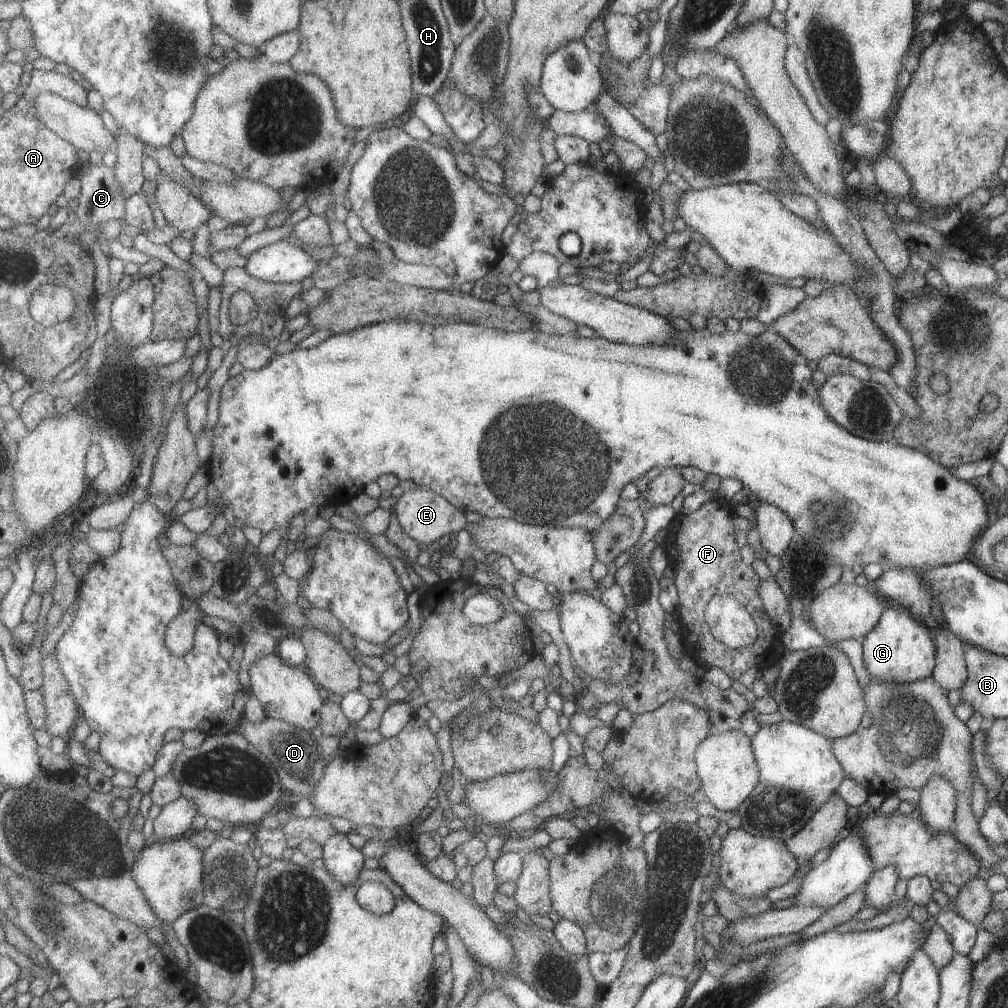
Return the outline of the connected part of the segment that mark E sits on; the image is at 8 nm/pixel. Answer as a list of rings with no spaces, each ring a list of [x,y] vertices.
[[[417,488],[404,492],[393,508],[402,530],[417,543],[433,544],[435,540],[445,542],[445,538],[453,532],[465,530],[467,518],[465,511],[459,510],[448,498],[435,494],[433,489]]]

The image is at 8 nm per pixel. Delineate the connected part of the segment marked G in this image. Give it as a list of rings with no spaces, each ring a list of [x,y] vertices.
[[[888,604],[877,624],[860,640],[862,664],[870,678],[881,682],[907,684],[932,676],[935,664],[935,647],[929,637],[929,629],[923,621],[913,618],[902,606]]]

